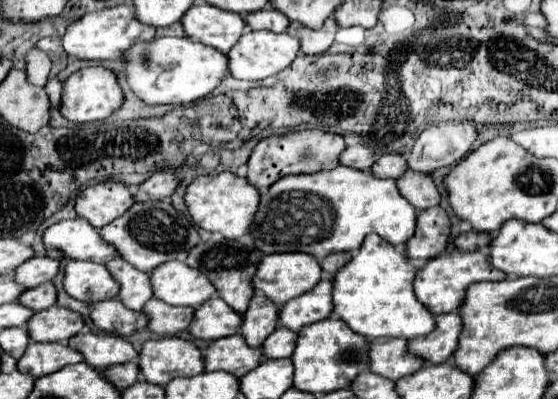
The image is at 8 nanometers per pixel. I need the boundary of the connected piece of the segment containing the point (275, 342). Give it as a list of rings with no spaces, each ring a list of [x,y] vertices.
[[[277,328],[263,344],[265,358],[285,358],[291,356],[297,346],[297,334],[289,328]]]

